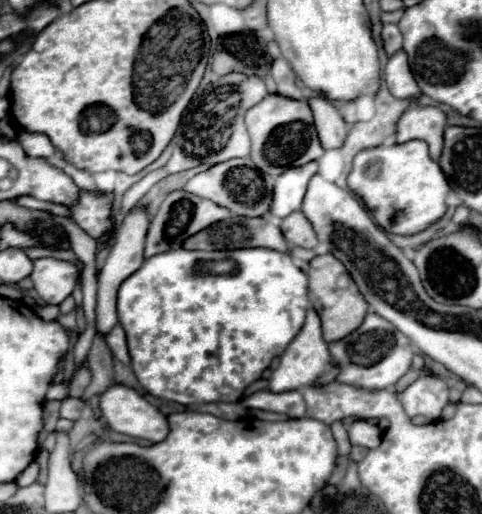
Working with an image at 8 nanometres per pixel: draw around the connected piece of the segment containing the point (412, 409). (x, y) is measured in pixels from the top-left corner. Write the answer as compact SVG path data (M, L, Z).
M420 376L402 392L400 402L410 418L426 416L430 422L440 420L448 404L448 384L438 376Z

